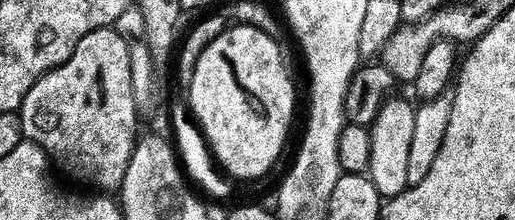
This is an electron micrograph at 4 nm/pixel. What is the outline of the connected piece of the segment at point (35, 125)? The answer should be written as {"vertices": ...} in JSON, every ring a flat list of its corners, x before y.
{"vertices":[[112,28,100,29,83,38,66,64,50,71,45,78,38,80,38,84,34,84,34,88,30,88,18,111,25,139,45,150,55,169,57,166,65,170,74,181,93,186,96,192,116,192,121,189,138,141,138,107,136,89,132,83,134,63,127,40,115,32]]}

